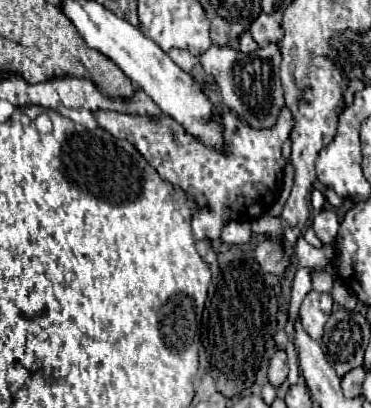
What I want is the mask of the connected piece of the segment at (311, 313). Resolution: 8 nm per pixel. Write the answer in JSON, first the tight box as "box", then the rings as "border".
{"box":[301,291,333,339],"border":[[[309,291],[305,301],[301,303],[301,325],[307,331],[311,339],[321,339],[323,335],[323,325],[331,315],[333,299],[329,293],[319,293],[319,291]]]}

